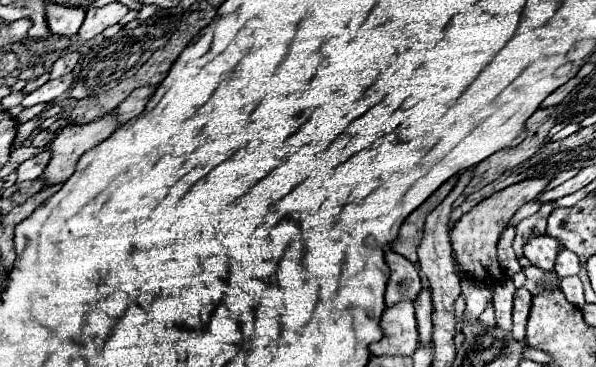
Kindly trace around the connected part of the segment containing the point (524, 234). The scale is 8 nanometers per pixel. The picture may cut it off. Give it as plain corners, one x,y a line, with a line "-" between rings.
543,203
541,209
523,219
517,227
515,227
515,241
513,241
513,249
517,253
517,257
523,257
523,247
525,247
525,241
529,241
531,237
537,237
537,235
543,235
545,229
547,229
547,217
549,213
553,211
553,203

